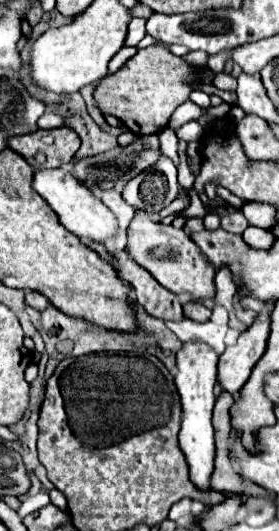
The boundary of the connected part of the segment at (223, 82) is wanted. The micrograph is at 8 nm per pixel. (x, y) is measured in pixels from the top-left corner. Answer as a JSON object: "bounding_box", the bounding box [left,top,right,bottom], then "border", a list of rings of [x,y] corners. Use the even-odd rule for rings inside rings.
{"bounding_box":[213,74,237,92],"border":[[[217,74],[213,80],[213,86],[219,90],[227,90],[227,92],[235,92],[237,90],[237,80],[229,74]]]}

